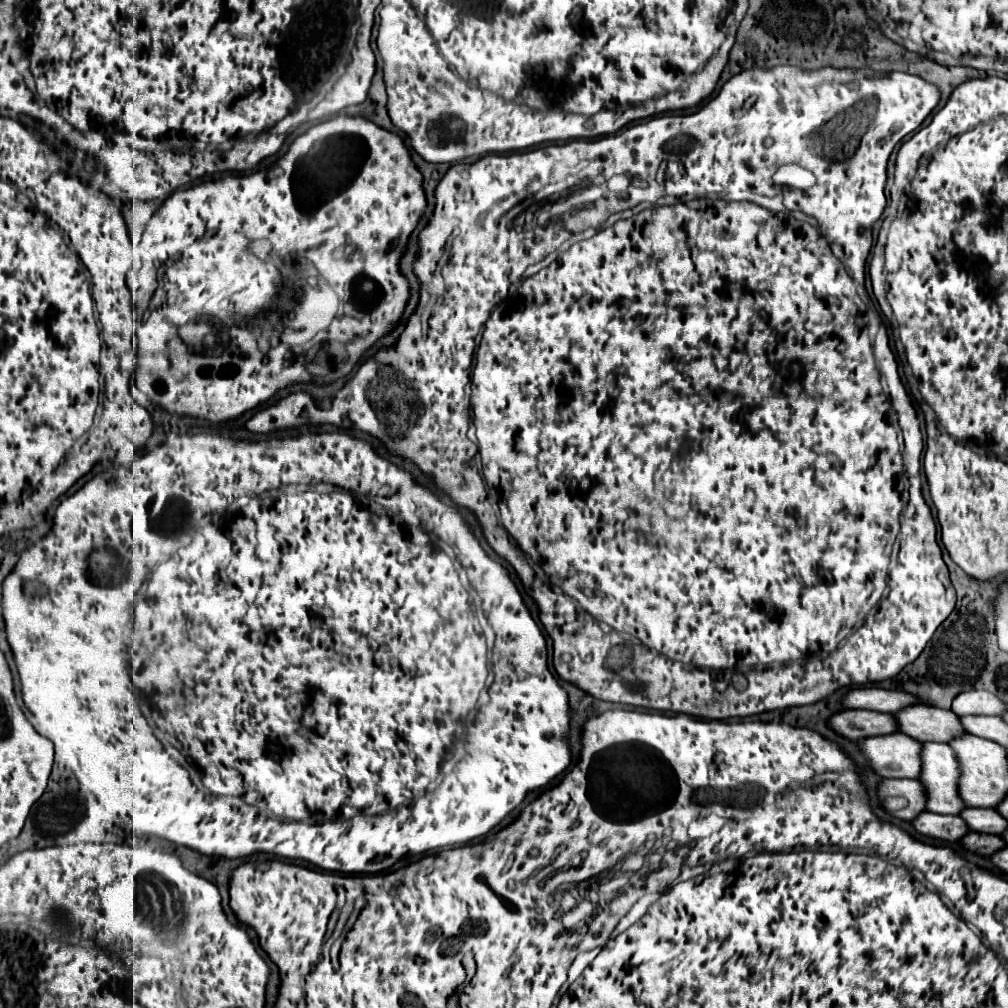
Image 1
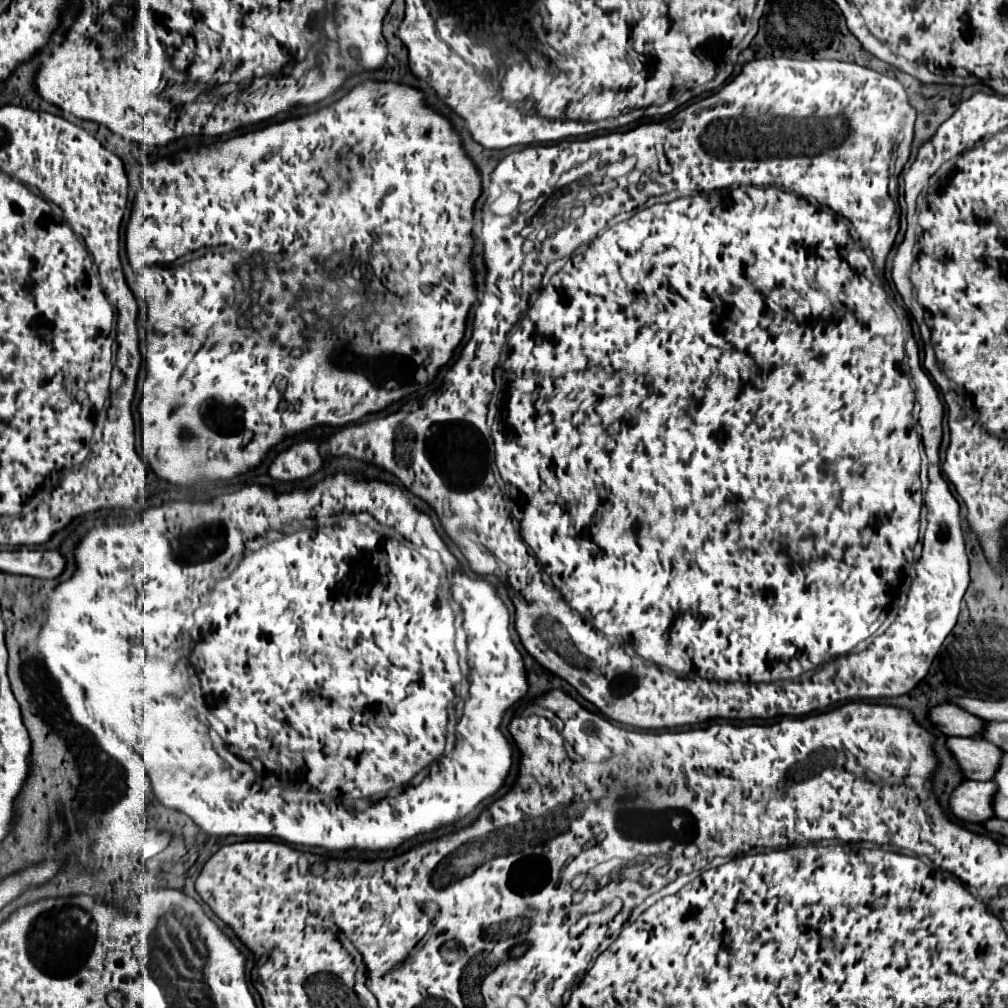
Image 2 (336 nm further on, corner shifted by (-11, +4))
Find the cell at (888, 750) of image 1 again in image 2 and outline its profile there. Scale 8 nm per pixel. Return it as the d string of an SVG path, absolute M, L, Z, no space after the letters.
M947 737L945 745L961 773L975 781L991 781L1003 755L999 747L989 741L979 741L979 737Z

